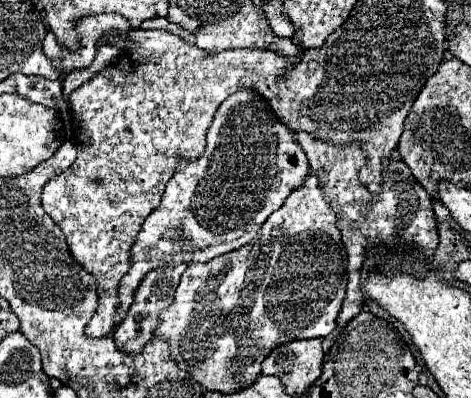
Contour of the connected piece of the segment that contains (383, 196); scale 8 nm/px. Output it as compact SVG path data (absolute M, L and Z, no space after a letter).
M307 131L295 133L297 143L305 151L311 169L315 169L319 187L323 191L323 197L327 199L327 205L337 215L337 227L341 231L343 247L349 255L349 285L347 285L347 297L343 301L343 309L339 313L339 327L345 327L349 319L353 319L357 313L361 313L363 293L359 291L359 269L365 261L365 247L375 243L385 243L389 247L399 245L415 245L423 249L425 257L431 257L437 243L437 219L433 215L433 205L429 193L419 185L419 181L413 177L411 169L401 159L383 159L383 183L381 191L371 195L367 187L359 181L359 171L363 165L367 165L367 155L361 151L359 141L351 143L329 143L325 139L317 139Z

